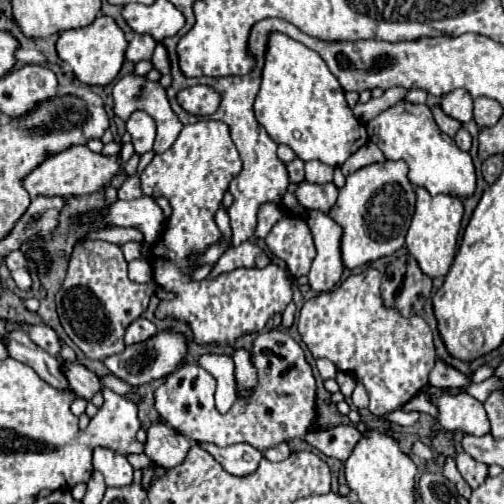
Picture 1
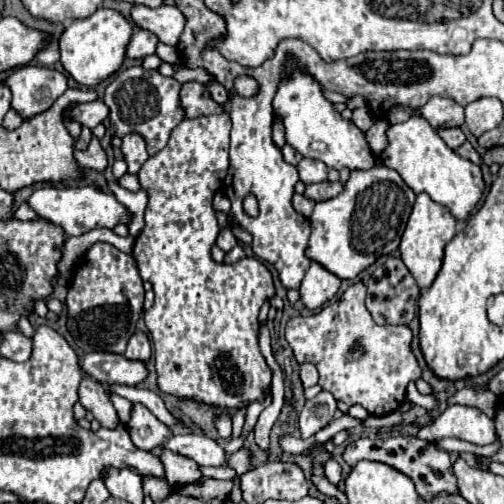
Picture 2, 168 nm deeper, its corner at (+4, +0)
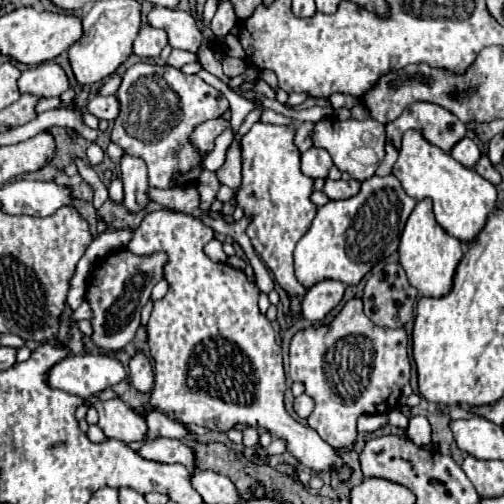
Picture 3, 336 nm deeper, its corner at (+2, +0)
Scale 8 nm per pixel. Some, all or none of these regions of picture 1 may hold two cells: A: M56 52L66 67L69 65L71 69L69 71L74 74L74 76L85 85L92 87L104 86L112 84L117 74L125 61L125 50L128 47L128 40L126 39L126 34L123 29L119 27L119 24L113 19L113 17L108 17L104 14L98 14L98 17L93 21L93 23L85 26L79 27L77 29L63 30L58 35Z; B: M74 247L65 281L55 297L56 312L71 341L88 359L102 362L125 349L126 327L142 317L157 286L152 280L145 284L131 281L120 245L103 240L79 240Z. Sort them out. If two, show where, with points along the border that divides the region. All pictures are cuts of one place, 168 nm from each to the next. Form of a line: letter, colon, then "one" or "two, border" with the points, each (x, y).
A: one
B: one

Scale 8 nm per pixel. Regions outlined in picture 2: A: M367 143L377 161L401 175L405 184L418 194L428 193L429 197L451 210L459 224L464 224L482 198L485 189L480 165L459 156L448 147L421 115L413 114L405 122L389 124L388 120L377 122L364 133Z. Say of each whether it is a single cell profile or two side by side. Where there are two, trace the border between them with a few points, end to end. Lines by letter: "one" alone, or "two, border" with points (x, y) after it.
A: two, border (389, 124), (385, 132), (387, 143), (377, 156)

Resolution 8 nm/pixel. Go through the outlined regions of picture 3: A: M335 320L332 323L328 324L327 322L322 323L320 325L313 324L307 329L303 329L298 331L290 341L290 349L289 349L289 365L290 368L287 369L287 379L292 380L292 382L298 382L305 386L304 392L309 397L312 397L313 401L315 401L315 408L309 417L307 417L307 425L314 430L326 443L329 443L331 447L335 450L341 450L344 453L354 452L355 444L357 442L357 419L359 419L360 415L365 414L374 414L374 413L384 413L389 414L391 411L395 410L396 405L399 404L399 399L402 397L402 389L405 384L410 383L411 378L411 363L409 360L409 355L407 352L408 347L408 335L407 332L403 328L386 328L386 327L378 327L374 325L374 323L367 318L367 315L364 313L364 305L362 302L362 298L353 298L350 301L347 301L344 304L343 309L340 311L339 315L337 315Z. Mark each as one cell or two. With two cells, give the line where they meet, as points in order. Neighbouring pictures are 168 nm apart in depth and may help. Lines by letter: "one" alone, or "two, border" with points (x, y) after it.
A: one

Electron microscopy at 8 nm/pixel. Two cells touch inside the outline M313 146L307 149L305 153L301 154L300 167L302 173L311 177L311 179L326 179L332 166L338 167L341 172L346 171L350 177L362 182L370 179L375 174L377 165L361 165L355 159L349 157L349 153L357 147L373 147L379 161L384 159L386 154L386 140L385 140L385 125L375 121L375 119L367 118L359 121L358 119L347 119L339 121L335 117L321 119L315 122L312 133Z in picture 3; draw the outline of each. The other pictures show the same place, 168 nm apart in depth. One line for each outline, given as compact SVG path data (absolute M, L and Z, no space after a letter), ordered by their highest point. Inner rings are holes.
M335 117L324 118L317 121L317 123L315 122L312 138L313 146L328 151L334 166L338 167L341 172L346 171L350 177L357 179L359 182L373 177L377 165L361 165L361 163L357 163L355 159L351 159L349 153L351 153L353 149L357 149L357 147L373 147L375 153L377 153L377 157L379 157L379 161L382 161L386 154L387 142L385 140L385 125L382 125L379 121L375 121L375 119L372 118L361 121L352 118L347 119L347 121L339 121L339 119Z
M311 146L310 149L301 154L301 171L313 180L328 178L332 166L334 166L333 160L331 160L328 151L320 147Z

